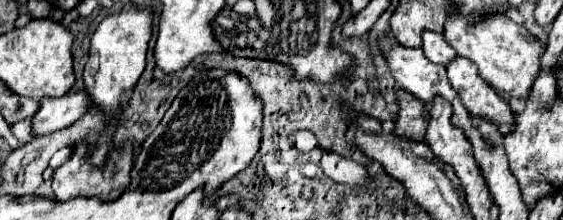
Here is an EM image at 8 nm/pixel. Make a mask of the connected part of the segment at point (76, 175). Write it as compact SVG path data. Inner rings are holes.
M79 142L73 148L71 158L53 172L53 192L55 192L57 200L65 202L65 200L83 196L83 198L99 198L99 200L109 202L109 200L117 200L123 194L123 190L129 186L129 172L133 166L133 148L131 146L125 146L121 150L115 148L107 158L105 168L97 168L85 160L87 146L89 146L87 142Z

